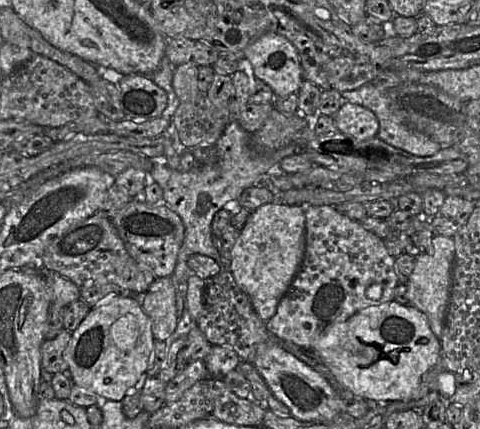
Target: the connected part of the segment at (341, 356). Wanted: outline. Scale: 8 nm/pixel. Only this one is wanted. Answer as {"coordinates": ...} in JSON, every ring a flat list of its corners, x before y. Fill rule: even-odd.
{"coordinates":[[395,300,369,307,351,317,340,340,334,348,320,348,316,352,335,375,336,379,357,397,378,402,408,400,420,386,422,377,441,359,441,341,431,328,426,315,412,305,402,305]]}

